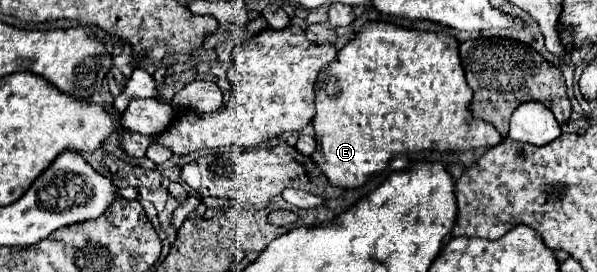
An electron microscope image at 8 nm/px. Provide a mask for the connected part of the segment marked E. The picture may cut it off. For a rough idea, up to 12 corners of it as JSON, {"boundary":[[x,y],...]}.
{"boundary":[[364,22],[318,74],[332,186],[496,146],[458,40]]}

